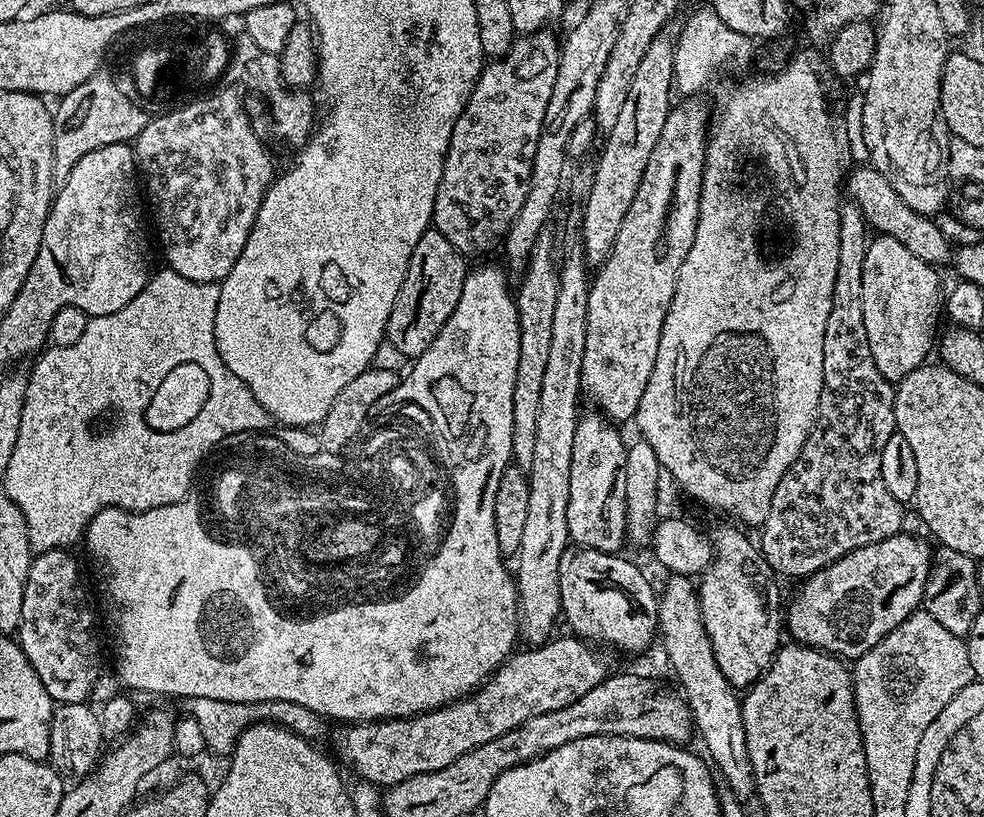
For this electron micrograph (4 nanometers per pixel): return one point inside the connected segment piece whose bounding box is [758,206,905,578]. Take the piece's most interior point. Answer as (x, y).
(832, 500)

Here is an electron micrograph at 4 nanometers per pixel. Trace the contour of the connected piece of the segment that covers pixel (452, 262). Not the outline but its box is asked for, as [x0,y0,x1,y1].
[386,230,466,358]

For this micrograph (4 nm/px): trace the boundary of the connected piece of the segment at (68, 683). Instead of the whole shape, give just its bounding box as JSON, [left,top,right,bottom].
[18,548,100,704]

